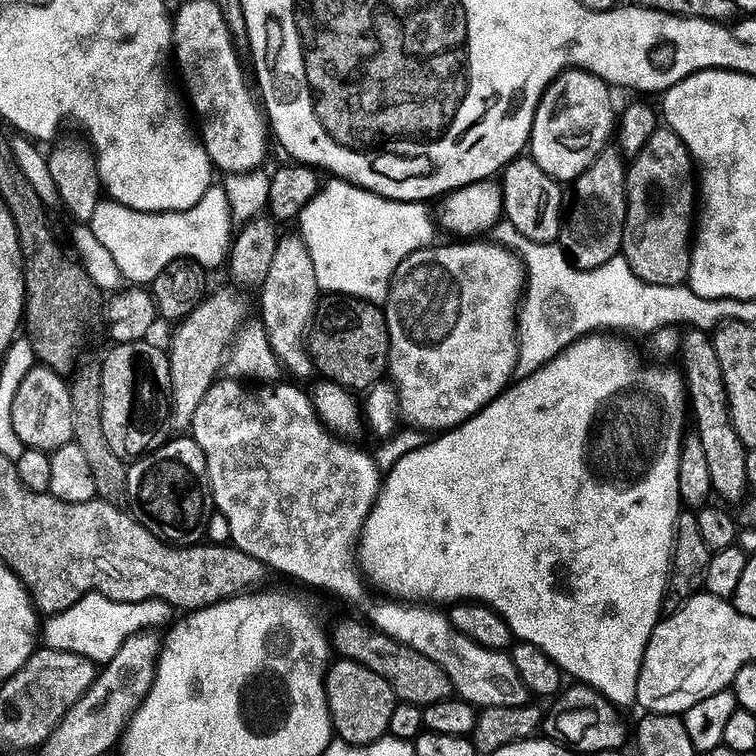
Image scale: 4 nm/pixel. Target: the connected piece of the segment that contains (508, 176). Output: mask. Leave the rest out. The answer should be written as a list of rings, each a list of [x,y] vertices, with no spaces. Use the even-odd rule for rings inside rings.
[[[523,156],[509,164],[502,173],[503,211],[507,221],[526,239],[540,244],[553,244],[562,234],[563,185],[545,173],[536,161]]]

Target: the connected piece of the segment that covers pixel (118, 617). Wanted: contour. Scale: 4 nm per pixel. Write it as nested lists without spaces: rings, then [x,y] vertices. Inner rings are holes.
[[[100,593],[82,597],[70,610],[51,617],[43,631],[45,645],[57,651],[68,651],[81,655],[95,664],[107,664],[130,637],[145,631],[160,628],[164,622],[171,621],[171,605],[162,600],[147,600],[142,603],[114,603]]]

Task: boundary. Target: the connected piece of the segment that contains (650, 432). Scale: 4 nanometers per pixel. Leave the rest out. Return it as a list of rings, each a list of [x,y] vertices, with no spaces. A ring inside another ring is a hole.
[[[595,334],[570,345],[560,356],[540,368],[532,376],[517,379],[508,391],[488,404],[474,418],[451,432],[437,435],[421,449],[406,454],[382,480],[380,496],[364,528],[360,531],[358,563],[367,583],[385,597],[401,602],[419,602],[429,606],[451,606],[465,602],[493,608],[510,626],[513,637],[546,653],[565,677],[573,676],[585,688],[601,692],[614,707],[635,709],[638,678],[644,655],[657,624],[662,619],[664,592],[670,588],[672,550],[676,542],[676,523],[682,511],[679,490],[679,463],[682,462],[686,437],[684,412],[689,411],[690,397],[684,377],[672,366],[649,366],[628,344],[611,340],[608,334]],[[568,360],[568,380],[564,380],[564,364]]]

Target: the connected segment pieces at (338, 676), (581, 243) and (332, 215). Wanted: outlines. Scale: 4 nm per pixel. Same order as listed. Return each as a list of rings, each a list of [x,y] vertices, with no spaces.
[[[340,658],[329,667],[324,689],[332,715],[332,731],[339,739],[361,748],[383,740],[388,735],[390,717],[393,716],[398,701],[386,678],[378,678],[374,670],[366,670],[366,666],[355,664],[353,660]]]
[[[619,147],[605,148],[602,155],[577,178],[574,188],[576,205],[572,208],[572,217],[569,215],[566,220],[566,235],[562,240],[562,248],[578,270],[598,270],[614,257],[621,255],[624,246],[624,227],[628,221],[628,168]]]
[[[345,180],[329,181],[302,208],[298,219],[298,232],[310,250],[321,293],[353,296],[383,305],[398,266],[402,266],[410,254],[433,247],[435,240],[432,239],[438,233],[433,213],[432,216],[428,213],[429,205],[424,202],[404,204],[375,196]]]

